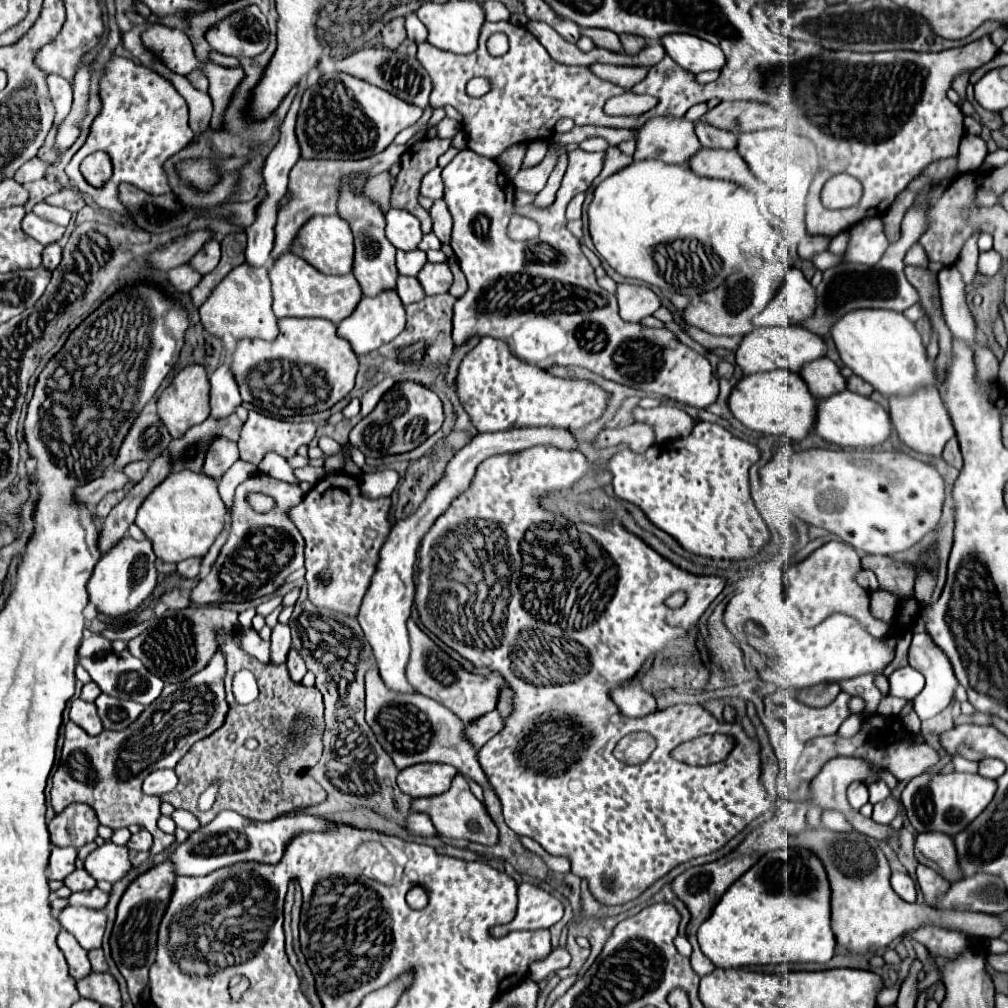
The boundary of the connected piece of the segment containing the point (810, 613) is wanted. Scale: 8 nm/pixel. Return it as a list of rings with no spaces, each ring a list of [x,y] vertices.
[[[832,540],[832,542],[824,544],[822,548],[812,552],[806,560],[792,566],[788,570],[788,580],[790,580],[788,596],[800,608],[804,624],[806,626],[818,626],[830,614],[838,612],[838,614],[846,614],[846,616],[856,618],[866,632],[868,632],[868,628],[876,628],[876,636],[882,636],[882,638],[890,636],[894,632],[892,626],[872,618],[870,608],[868,608],[868,592],[866,592],[866,596],[856,594],[858,588],[854,588],[854,584],[858,584],[856,574],[860,570],[862,568],[860,568],[858,552],[850,544],[844,544],[844,542],[838,542],[838,540]]]

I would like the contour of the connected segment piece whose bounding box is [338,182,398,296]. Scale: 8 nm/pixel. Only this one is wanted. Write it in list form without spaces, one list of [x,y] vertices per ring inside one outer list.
[[[342,184],[342,196],[338,200],[338,216],[344,218],[354,234],[354,244],[356,244],[356,256],[354,256],[354,276],[362,286],[364,296],[376,296],[384,290],[394,290],[396,280],[398,280],[398,270],[396,270],[396,248],[390,244],[390,240],[384,236],[384,214],[382,210],[372,204],[364,196],[356,196],[350,190],[350,184]]]

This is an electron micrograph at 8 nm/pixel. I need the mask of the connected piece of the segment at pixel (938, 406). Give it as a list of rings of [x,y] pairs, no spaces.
[[[922,388],[922,390],[916,390],[910,398],[890,398],[890,404],[892,404],[892,412],[890,412],[892,424],[904,444],[920,454],[942,456],[946,442],[954,436],[954,428],[938,390]]]

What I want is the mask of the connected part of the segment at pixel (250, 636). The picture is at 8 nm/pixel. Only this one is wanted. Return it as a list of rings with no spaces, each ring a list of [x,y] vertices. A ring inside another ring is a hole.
[[[252,628],[238,632],[238,644],[242,646],[242,650],[244,650],[246,654],[256,656],[260,662],[270,662],[268,642],[264,642]]]

